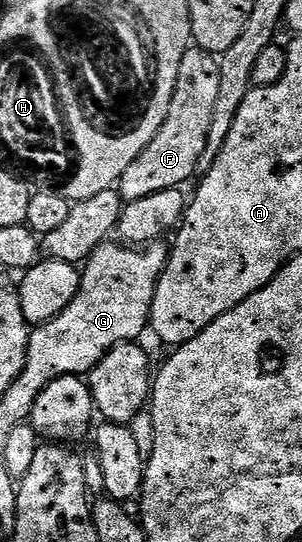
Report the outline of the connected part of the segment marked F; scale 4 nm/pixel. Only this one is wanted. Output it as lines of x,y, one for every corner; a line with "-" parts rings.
200,48
185,51
179,60
179,76
175,92
171,96
171,108
151,144
139,152
139,156
123,172
119,193
126,203
143,200
143,196
155,196
155,192
184,187
189,177
197,174
199,156
207,148
207,132
211,132
211,116
215,116
215,100
219,100
219,76
221,64
218,55

